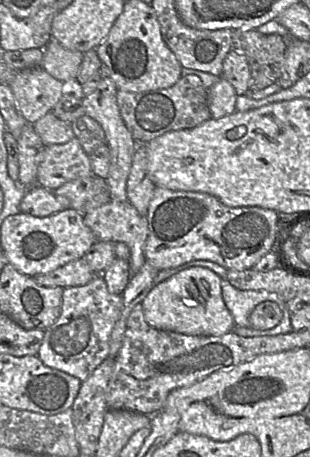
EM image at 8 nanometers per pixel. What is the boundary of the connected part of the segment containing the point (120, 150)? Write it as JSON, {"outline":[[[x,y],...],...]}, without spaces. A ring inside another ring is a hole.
{"outline":[[[105,76],[100,82],[98,88],[83,99],[85,115],[96,120],[105,132],[106,144],[110,151],[110,169],[106,178],[112,197],[116,201],[125,202],[127,198],[127,180],[132,167],[133,156],[138,145],[131,132],[127,128],[117,103],[118,88],[114,81]]]}

